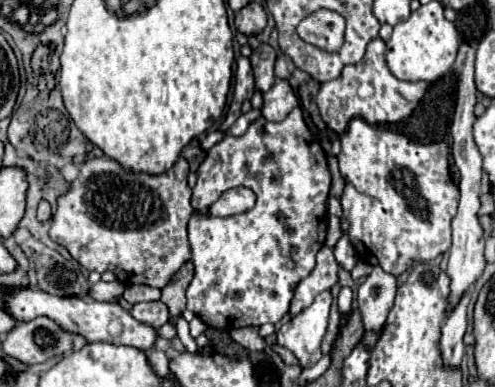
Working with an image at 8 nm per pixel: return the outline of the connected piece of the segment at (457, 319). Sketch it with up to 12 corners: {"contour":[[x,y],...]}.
{"contour":[[469,293],[443,323],[441,355],[459,365],[465,353]]}

